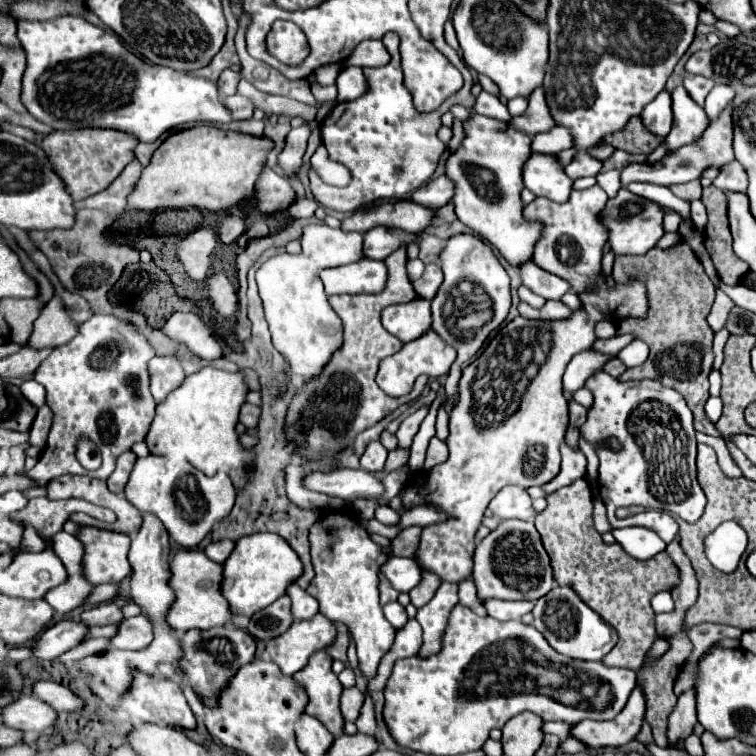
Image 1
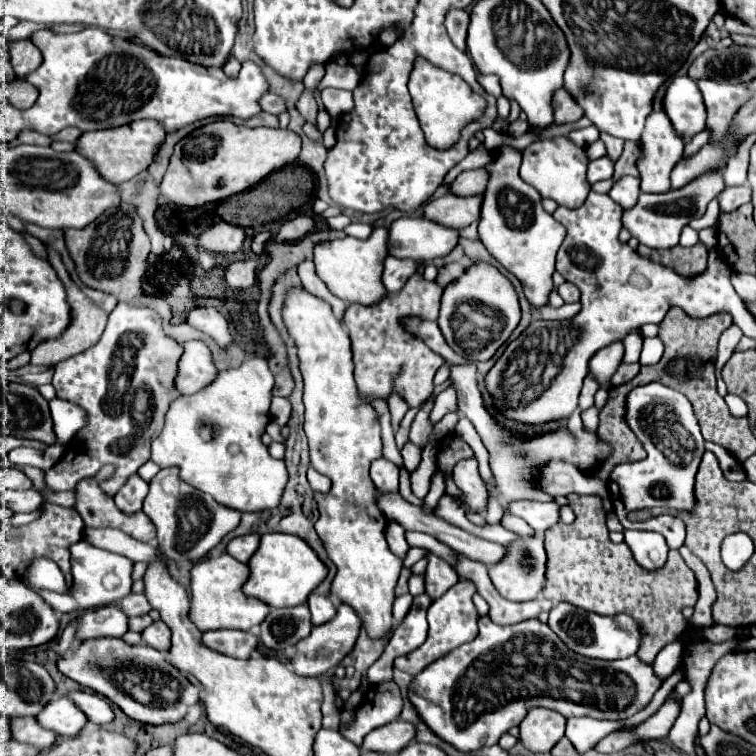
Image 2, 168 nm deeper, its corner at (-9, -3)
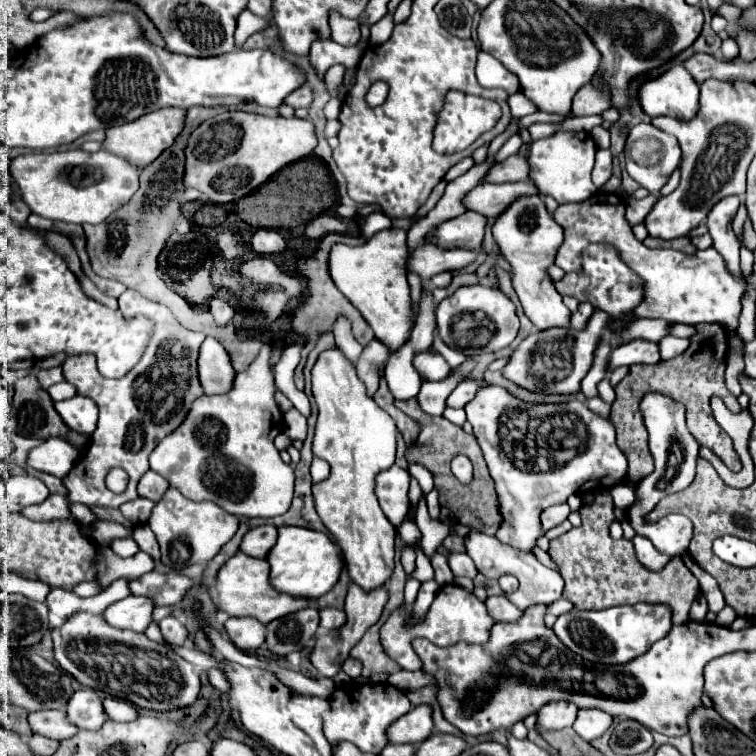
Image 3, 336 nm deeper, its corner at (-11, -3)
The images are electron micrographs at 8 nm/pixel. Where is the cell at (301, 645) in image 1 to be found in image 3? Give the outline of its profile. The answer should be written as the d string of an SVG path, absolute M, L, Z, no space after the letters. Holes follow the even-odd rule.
M353 583L349 585L349 593L345 599L345 615L347 615L347 623L335 631L329 631L327 635L317 635L313 639L313 649L311 649L311 663L313 667L323 675L323 677L333 677L341 671L343 661L349 657L349 651L359 643L359 639L365 635L365 631L375 625L381 617L383 605L387 603L387 589L381 587L379 591L371 591L365 593L359 587L355 587Z

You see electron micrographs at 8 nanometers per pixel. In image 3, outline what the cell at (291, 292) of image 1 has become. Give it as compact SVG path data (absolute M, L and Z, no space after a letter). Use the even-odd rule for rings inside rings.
M327 349L317 357L317 363L311 369L311 391L319 409L315 435L313 435L313 455L325 459L331 465L331 475L323 483L313 485L313 497L317 513L329 533L335 537L349 577L363 591L375 591L383 587L395 569L395 527L383 515L379 501L375 497L375 475L395 463L395 421L365 393L365 385L357 379L353 363L337 349Z

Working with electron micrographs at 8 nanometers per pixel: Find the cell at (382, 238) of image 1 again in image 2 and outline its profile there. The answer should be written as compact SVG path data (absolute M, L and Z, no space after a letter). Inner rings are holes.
M401 217L389 227L389 253L393 257L433 261L435 257L449 255L457 243L459 243L459 229L433 223L431 219L425 219L425 217Z

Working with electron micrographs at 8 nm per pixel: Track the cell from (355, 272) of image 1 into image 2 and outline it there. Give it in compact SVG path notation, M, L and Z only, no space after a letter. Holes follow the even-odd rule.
M387 257L385 259L385 271L383 271L383 285L387 287L389 293L401 291L401 287L407 283L407 279L419 271L419 265L425 261L415 261L415 259L397 259L397 257Z

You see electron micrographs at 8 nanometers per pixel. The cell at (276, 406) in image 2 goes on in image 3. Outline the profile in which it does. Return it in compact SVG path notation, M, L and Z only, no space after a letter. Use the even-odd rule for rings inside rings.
M293 407L283 415L283 423L285 423L285 435L291 439L299 439L303 441L307 435L307 419L303 419L303 415Z

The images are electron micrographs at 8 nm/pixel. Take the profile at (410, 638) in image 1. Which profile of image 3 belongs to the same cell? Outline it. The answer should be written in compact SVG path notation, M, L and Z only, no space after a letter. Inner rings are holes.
M355 683L345 685L343 689L337 689L331 697L331 709L323 715L323 731L331 745L339 741L351 741L361 751L367 753L379 753L385 745L385 729L397 721L401 715L405 715L411 709L409 699L405 693L393 685L387 683L375 683L367 687L359 687Z

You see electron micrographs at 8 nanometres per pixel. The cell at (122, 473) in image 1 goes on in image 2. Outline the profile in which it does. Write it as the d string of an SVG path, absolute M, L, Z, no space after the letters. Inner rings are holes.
M133 475L123 487L121 491L115 495L115 505L119 511L131 515L131 513L137 513L141 511L141 503L145 499L149 491L149 485L139 477L139 475Z

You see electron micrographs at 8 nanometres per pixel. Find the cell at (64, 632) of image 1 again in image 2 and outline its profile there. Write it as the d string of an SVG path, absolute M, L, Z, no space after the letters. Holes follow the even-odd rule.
M105 605L93 611L85 611L79 621L77 641L93 637L123 637L129 631L129 617L119 605Z

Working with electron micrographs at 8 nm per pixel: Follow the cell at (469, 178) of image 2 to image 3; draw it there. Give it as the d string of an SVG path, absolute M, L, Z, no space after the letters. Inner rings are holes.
M511 155L505 161L495 163L481 181L487 183L507 183L507 181L527 181L529 179L529 165L525 157Z

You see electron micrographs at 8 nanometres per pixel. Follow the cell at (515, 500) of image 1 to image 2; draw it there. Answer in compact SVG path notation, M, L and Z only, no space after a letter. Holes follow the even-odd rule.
M515 501L509 505L509 513L511 515L517 515L521 519L525 519L539 535L547 529L547 527L553 527L557 521L559 521L559 505L555 501L551 503L543 503L543 501Z

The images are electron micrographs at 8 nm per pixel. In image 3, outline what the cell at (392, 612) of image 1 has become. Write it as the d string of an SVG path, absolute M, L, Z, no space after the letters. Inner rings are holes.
M413 577L407 579L407 585L405 585L405 607L413 605L413 601L417 597L417 591L419 591L419 585L421 583L417 579L413 579Z

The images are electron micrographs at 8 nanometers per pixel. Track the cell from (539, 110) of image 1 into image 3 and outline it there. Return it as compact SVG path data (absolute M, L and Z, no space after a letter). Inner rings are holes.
M587 83L585 87L581 87L575 93L571 113L575 117L587 117L587 115L599 115L609 107L611 105L607 99L607 91L595 91L595 87L591 87L591 83Z

